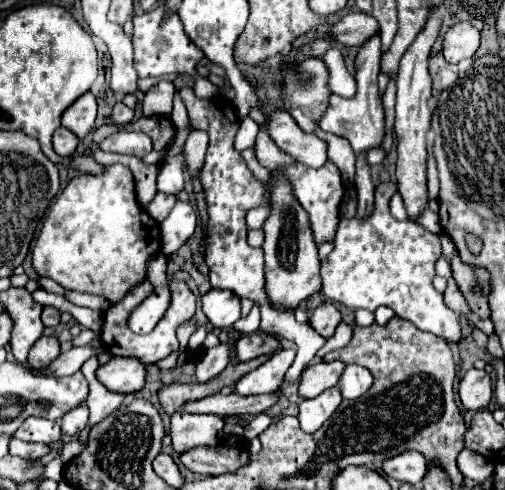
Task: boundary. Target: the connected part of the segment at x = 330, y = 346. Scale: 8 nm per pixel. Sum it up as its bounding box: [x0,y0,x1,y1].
[317,325,352,358]

